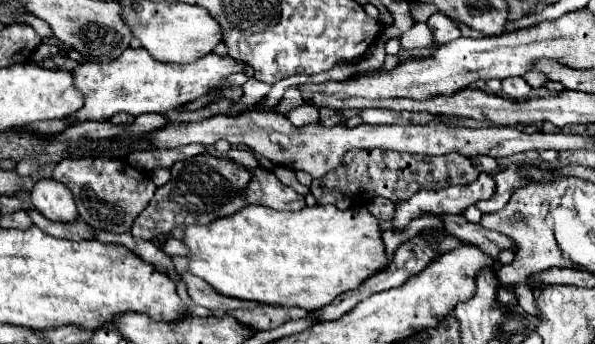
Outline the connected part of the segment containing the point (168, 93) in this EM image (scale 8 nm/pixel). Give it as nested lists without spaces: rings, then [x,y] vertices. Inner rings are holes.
[[[127,48],[117,60],[113,62],[83,62],[75,66],[73,72],[73,84],[81,90],[85,104],[75,114],[67,116],[67,124],[75,126],[85,120],[109,120],[111,116],[119,112],[127,112],[133,116],[145,114],[145,112],[159,112],[165,114],[167,110],[173,110],[181,104],[193,102],[195,98],[201,98],[209,94],[221,80],[225,80],[229,74],[243,70],[241,62],[233,60],[231,56],[217,56],[207,54],[205,58],[199,58],[191,64],[165,64],[157,62],[149,56],[143,48]]]

